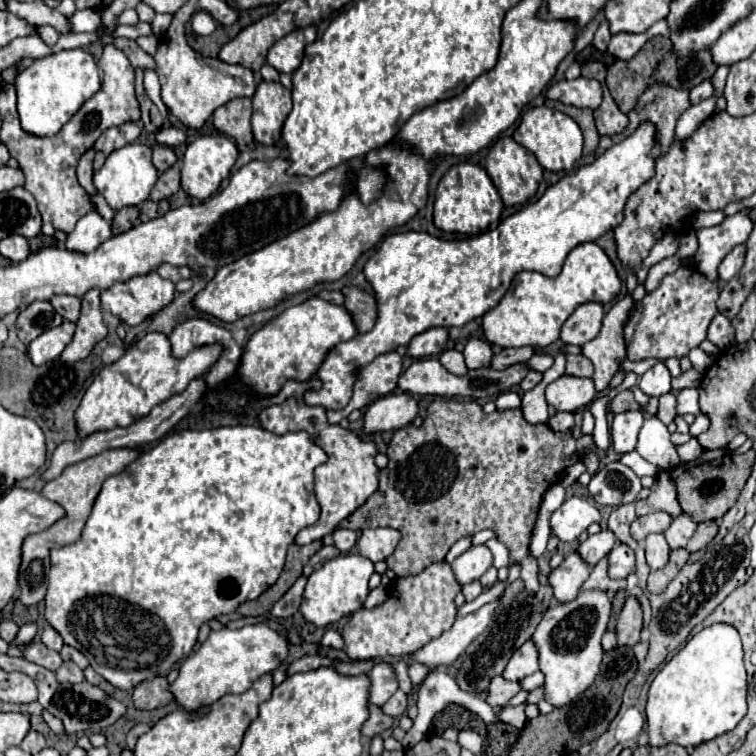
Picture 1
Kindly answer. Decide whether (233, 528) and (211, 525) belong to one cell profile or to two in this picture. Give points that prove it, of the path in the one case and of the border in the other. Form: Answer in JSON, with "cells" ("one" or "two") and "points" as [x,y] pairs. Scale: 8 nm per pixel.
{"cells":"one","points":[[222,526]]}

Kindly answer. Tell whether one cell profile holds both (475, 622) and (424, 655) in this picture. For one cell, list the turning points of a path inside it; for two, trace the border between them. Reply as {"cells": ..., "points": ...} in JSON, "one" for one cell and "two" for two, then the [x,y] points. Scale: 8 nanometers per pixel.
{"cells":"one","points":[[453,648]]}

